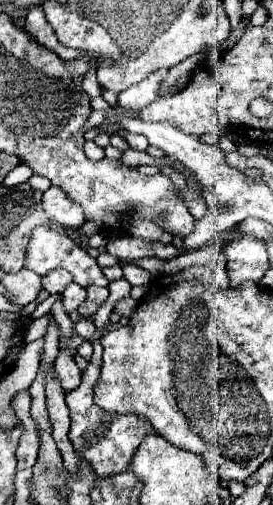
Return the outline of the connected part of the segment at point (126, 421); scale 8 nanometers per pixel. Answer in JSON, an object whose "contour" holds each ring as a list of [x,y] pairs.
{"contour":[[[93,360],[87,362],[87,368],[83,370],[83,380],[79,388],[69,392],[65,396],[65,404],[69,408],[69,418],[71,418],[71,428],[69,428],[69,440],[77,452],[77,456],[89,460],[99,476],[109,476],[109,474],[119,474],[125,472],[133,452],[141,444],[143,436],[153,430],[151,424],[139,416],[119,416],[119,414],[109,414],[93,402],[93,380],[99,378],[99,364]]]}

